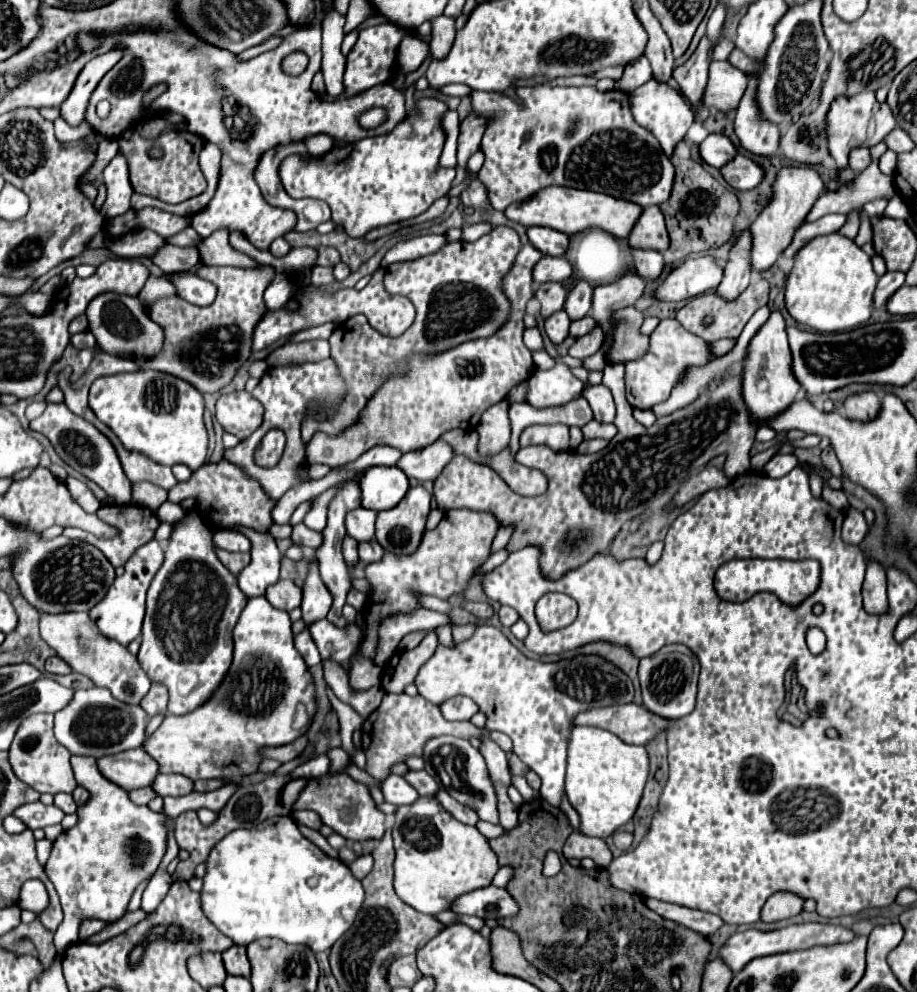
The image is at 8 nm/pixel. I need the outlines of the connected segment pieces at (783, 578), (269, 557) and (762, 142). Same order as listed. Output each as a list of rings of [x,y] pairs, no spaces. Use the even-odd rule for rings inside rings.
[[[730,560],[716,572],[716,592],[720,598],[738,602],[738,596],[752,596],[756,592],[772,592],[776,596],[810,596],[820,584],[820,566],[808,560]]]
[[[232,526],[232,530],[244,534],[252,542],[252,560],[250,564],[238,574],[238,586],[240,590],[252,598],[252,596],[264,596],[266,588],[270,584],[278,582],[280,572],[280,552],[276,548],[276,542],[266,532],[256,530],[242,530],[242,526]]]
[[[750,78],[750,84],[746,88],[746,94],[740,100],[740,106],[736,110],[734,120],[734,132],[742,144],[744,150],[756,156],[772,158],[778,152],[780,132],[778,126],[772,122],[766,122],[758,110],[758,104],[754,100],[756,94],[756,78]]]

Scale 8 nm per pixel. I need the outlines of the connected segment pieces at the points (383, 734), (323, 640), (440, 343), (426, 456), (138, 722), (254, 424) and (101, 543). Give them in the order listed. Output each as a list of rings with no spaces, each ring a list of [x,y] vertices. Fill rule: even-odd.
[[[386,694],[380,708],[368,716],[368,720],[362,726],[362,748],[368,758],[366,772],[376,778],[384,780],[390,774],[390,766],[394,762],[402,762],[406,756],[422,756],[422,746],[426,740],[440,736],[440,734],[452,734],[460,738],[470,736],[482,736],[490,734],[490,738],[504,750],[512,750],[512,742],[502,732],[486,732],[482,728],[476,728],[472,722],[448,722],[440,708],[436,704],[426,702],[422,696],[408,696],[408,694]]]
[[[326,618],[314,622],[308,626],[322,658],[332,658],[334,662],[344,662],[352,656],[352,652],[358,646],[360,630],[356,624],[348,624],[346,628],[338,630],[332,622]]]
[[[496,226],[476,242],[446,242],[434,254],[390,264],[384,274],[384,288],[390,294],[410,298],[416,306],[416,320],[400,338],[382,336],[362,314],[346,320],[352,322],[352,328],[348,328],[348,324],[338,324],[328,340],[330,358],[338,366],[348,392],[344,394],[340,408],[330,418],[316,418],[320,404],[310,404],[310,410],[302,420],[304,444],[310,442],[314,432],[336,436],[340,430],[354,424],[372,394],[390,378],[390,374],[394,374],[396,364],[406,360],[412,352],[444,352],[466,340],[492,336],[510,316],[510,302],[500,286],[520,248],[520,238],[512,228]]]
[[[436,440],[434,444],[422,448],[422,450],[402,454],[402,458],[396,462],[396,466],[408,478],[434,480],[452,458],[454,458],[454,452],[452,452],[450,444],[446,444],[444,440]]]
[[[106,688],[76,690],[74,700],[56,714],[54,734],[56,740],[70,750],[70,754],[100,758],[130,748],[140,748],[146,738],[146,712],[140,706],[114,700]]]
[[[248,392],[222,394],[216,402],[216,420],[226,432],[244,440],[262,424],[262,404]]]
[[[104,504],[98,512],[98,518],[110,526],[114,526],[118,530],[118,534],[114,538],[98,538],[90,532],[84,532],[80,528],[64,528],[64,536],[72,538],[72,540],[84,540],[92,546],[96,546],[108,560],[112,566],[124,566],[130,556],[134,554],[134,550],[138,550],[138,546],[144,546],[146,542],[150,542],[150,538],[154,538],[154,530],[158,528],[158,516],[152,510],[146,510],[142,506],[134,506],[134,504],[126,504],[126,506],[116,506],[116,504]]]

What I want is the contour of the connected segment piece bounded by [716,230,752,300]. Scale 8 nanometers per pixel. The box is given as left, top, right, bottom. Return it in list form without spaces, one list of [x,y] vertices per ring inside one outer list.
[[[744,230],[744,234],[736,236],[736,242],[730,250],[730,258],[728,258],[726,268],[724,268],[722,284],[716,290],[726,300],[736,298],[750,284],[750,276],[752,276],[750,242],[752,242],[752,234],[750,234],[750,230]]]

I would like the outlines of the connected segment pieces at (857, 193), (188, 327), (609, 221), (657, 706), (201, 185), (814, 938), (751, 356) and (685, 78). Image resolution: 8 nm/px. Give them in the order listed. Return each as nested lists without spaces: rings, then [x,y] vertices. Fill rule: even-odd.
[[[880,142],[878,146],[872,146],[870,148],[872,162],[864,172],[860,172],[856,176],[854,184],[840,186],[840,190],[836,190],[836,192],[824,192],[816,200],[816,204],[812,206],[812,210],[808,212],[804,222],[814,222],[814,220],[818,220],[826,214],[834,214],[834,212],[848,214],[850,210],[862,208],[866,202],[870,202],[878,196],[884,196],[884,198],[896,196],[898,192],[894,186],[894,178],[886,176],[878,170],[878,160],[884,152],[886,152],[884,142]]]
[[[200,266],[196,270],[196,276],[212,282],[218,288],[216,300],[210,306],[200,308],[190,302],[184,302],[178,294],[172,294],[170,298],[160,298],[158,302],[150,304],[148,314],[154,322],[158,322],[158,326],[162,326],[164,346],[158,354],[150,356],[150,358],[142,358],[142,356],[138,356],[138,358],[124,356],[124,358],[132,358],[134,362],[138,362],[140,370],[158,370],[158,372],[166,372],[176,378],[182,378],[182,380],[190,382],[202,394],[218,394],[232,382],[232,378],[240,370],[240,366],[252,356],[252,334],[254,334],[254,328],[260,322],[260,318],[266,314],[266,304],[264,304],[262,294],[264,294],[266,286],[272,282],[274,270],[270,266],[262,266],[258,270],[240,270],[240,268],[230,268],[230,266]]]
[[[548,186],[538,190],[532,198],[524,200],[522,204],[512,204],[506,208],[506,218],[512,222],[518,222],[522,226],[548,226],[554,230],[560,230],[568,236],[582,232],[586,228],[602,228],[610,232],[616,238],[628,238],[634,222],[638,220],[642,208],[634,202],[616,200],[606,194],[590,192],[590,190],[578,190],[578,188],[562,188],[562,186]]]
[[[672,644],[672,646],[664,646],[662,650],[658,650],[656,654],[648,656],[648,658],[640,660],[638,674],[640,674],[644,706],[652,714],[658,714],[660,718],[666,718],[666,720],[678,720],[694,710],[700,664],[688,652],[690,650],[680,644]]]
[[[130,128],[126,134],[122,134],[122,138],[118,138],[120,154],[128,160],[132,190],[152,196],[152,198],[158,198],[168,204],[180,204],[180,202],[204,192],[206,180],[198,166],[198,154],[200,154],[202,146],[204,146],[204,140],[188,130],[162,132],[154,142],[154,138],[144,138],[138,132],[138,128]],[[154,144],[164,148],[164,156],[160,160],[152,160],[148,156],[148,148]]]
[[[794,924],[786,926],[782,930],[774,932],[758,932],[758,930],[746,930],[746,932],[736,932],[726,940],[726,944],[720,948],[718,958],[730,966],[732,972],[740,972],[750,960],[760,958],[760,956],[770,956],[770,954],[782,954],[790,950],[806,950],[810,946],[832,946],[840,942],[850,942],[854,934],[840,934],[840,926],[830,926],[830,924]]]
[[[772,312],[768,322],[752,338],[748,354],[742,362],[742,366],[744,366],[744,372],[742,372],[744,400],[746,400],[746,406],[752,414],[752,418],[756,418],[756,420],[772,418],[794,402],[796,394],[800,392],[800,386],[794,378],[794,372],[790,370],[790,362],[792,362],[792,354],[790,354],[790,346],[788,346],[788,338],[786,338],[784,318],[780,312]]]
[[[704,36],[696,48],[696,52],[688,58],[686,64],[678,66],[674,70],[674,80],[680,84],[682,94],[692,102],[692,106],[700,106],[702,102],[702,94],[704,94],[704,86],[708,80],[708,52],[714,48],[712,40],[708,36]]]

